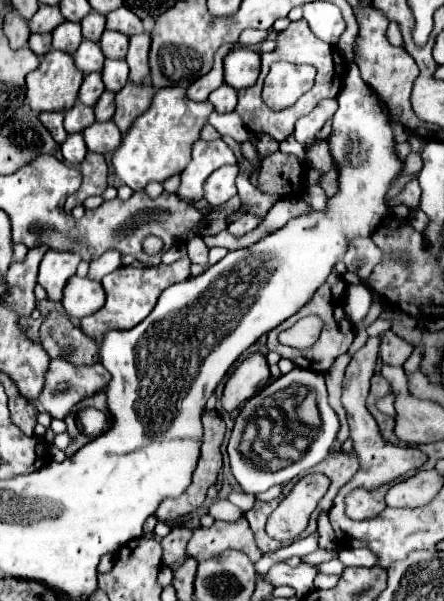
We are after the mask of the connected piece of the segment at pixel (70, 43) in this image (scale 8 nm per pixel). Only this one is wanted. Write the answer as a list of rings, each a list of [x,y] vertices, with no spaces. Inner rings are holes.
[[[65,20],[51,34],[53,34],[53,48],[63,50],[67,54],[75,54],[75,50],[79,48],[79,44],[83,40],[79,22],[67,22]]]

